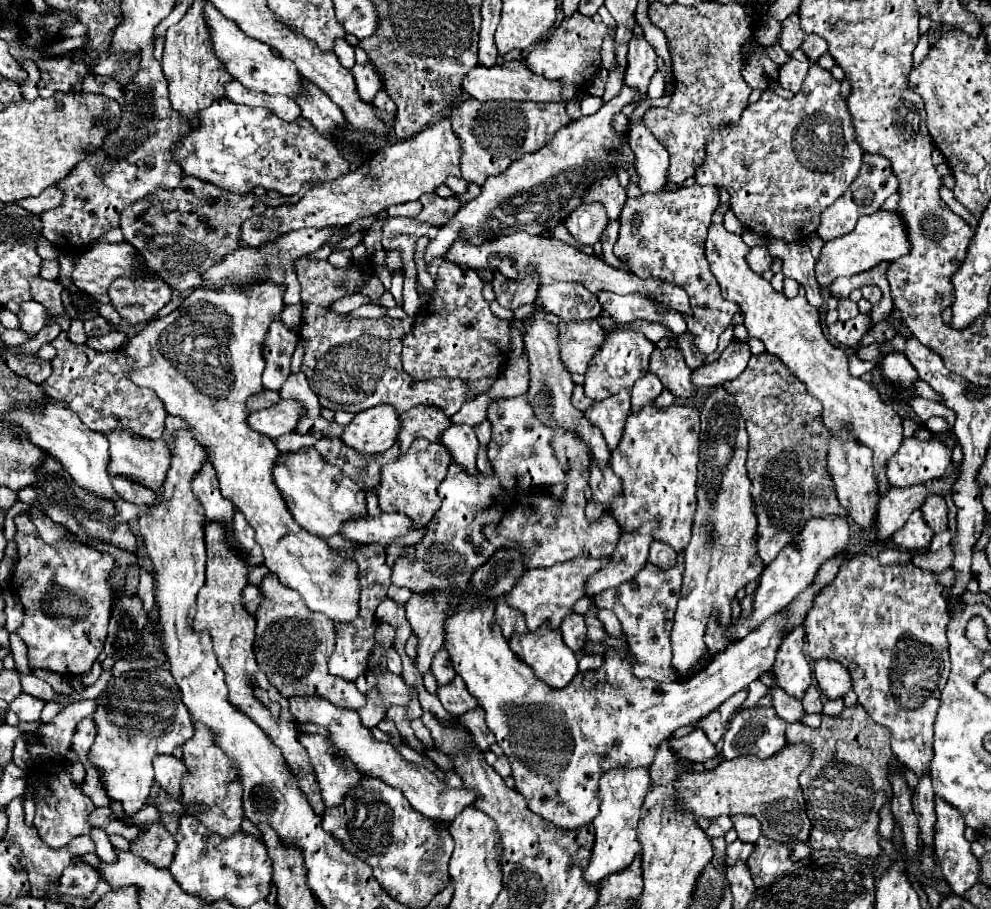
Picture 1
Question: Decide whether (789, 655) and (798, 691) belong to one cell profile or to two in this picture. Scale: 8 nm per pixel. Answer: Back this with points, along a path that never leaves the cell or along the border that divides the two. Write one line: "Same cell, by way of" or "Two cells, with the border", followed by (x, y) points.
Same cell, by way of (801, 673)

